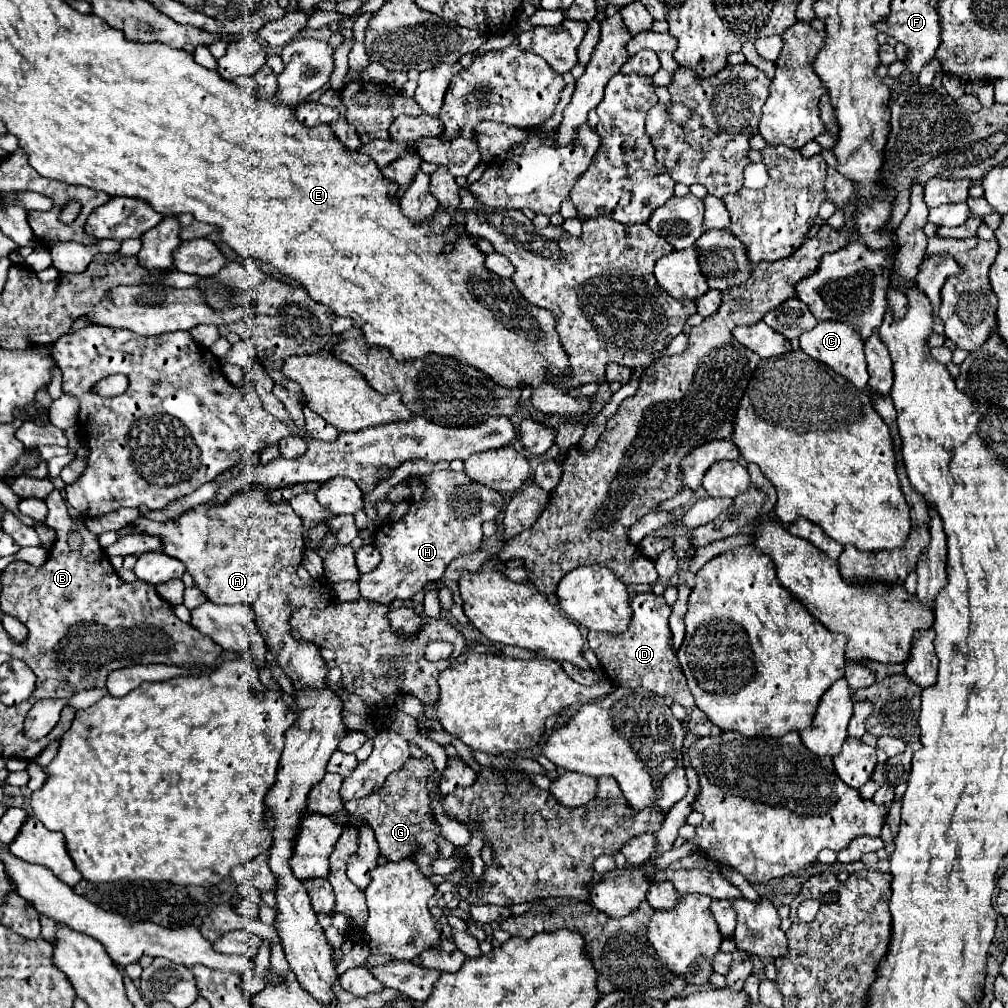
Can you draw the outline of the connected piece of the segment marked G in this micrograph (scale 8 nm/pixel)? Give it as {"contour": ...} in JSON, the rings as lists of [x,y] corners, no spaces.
{"contour":[[[409,757],[405,765],[387,777],[385,785],[379,791],[373,791],[371,795],[355,801],[347,801],[345,809],[363,819],[369,827],[373,827],[381,855],[389,861],[403,861],[413,859],[419,865],[419,871],[423,875],[431,875],[431,861],[437,859],[437,835],[439,825],[433,823],[429,817],[431,801],[427,793],[427,777],[433,769],[431,757]]]}

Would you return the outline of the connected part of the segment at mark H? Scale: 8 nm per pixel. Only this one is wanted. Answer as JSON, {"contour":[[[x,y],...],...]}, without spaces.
{"contour":[[[443,469],[431,475],[409,477],[407,487],[411,489],[407,515],[391,523],[391,527],[379,529],[373,545],[383,559],[375,571],[359,579],[361,597],[381,605],[389,605],[395,599],[409,601],[427,581],[443,577],[453,559],[479,551],[483,541],[481,525],[497,519],[503,509],[501,493],[473,483],[465,471]]]}

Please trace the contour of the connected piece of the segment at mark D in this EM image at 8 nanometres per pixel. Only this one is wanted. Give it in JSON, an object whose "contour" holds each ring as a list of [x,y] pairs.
{"contour":[[[637,593],[631,601],[633,617],[629,629],[621,635],[613,633],[595,633],[589,631],[587,643],[589,649],[597,655],[599,663],[603,665],[609,679],[619,687],[643,687],[661,697],[671,697],[679,703],[687,713],[695,707],[693,695],[687,687],[685,675],[679,667],[679,659],[673,651],[671,643],[671,629],[669,629],[669,615],[671,607],[665,603],[661,595],[655,593]]]}

